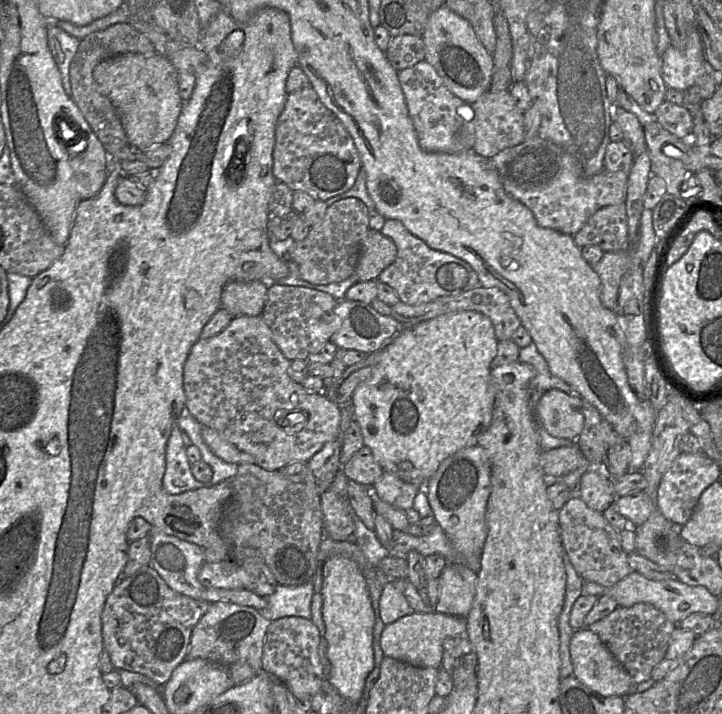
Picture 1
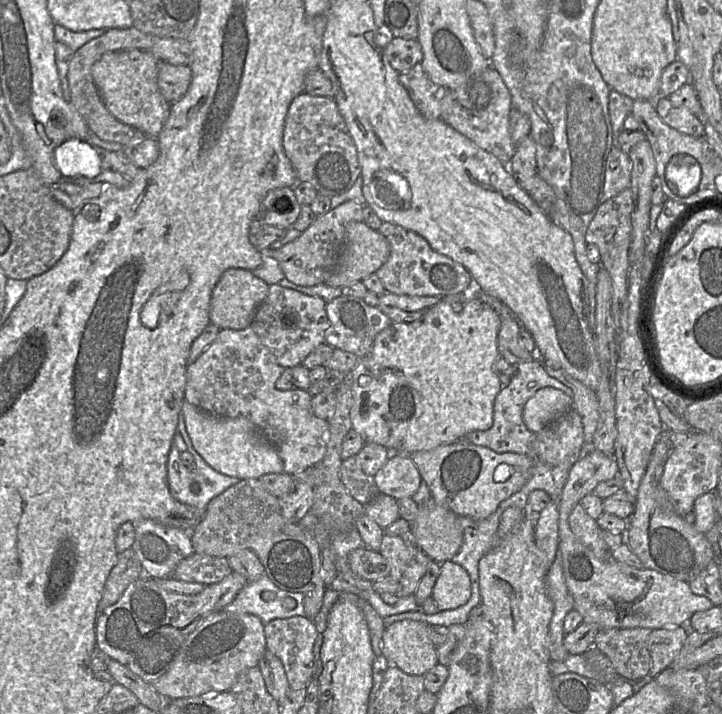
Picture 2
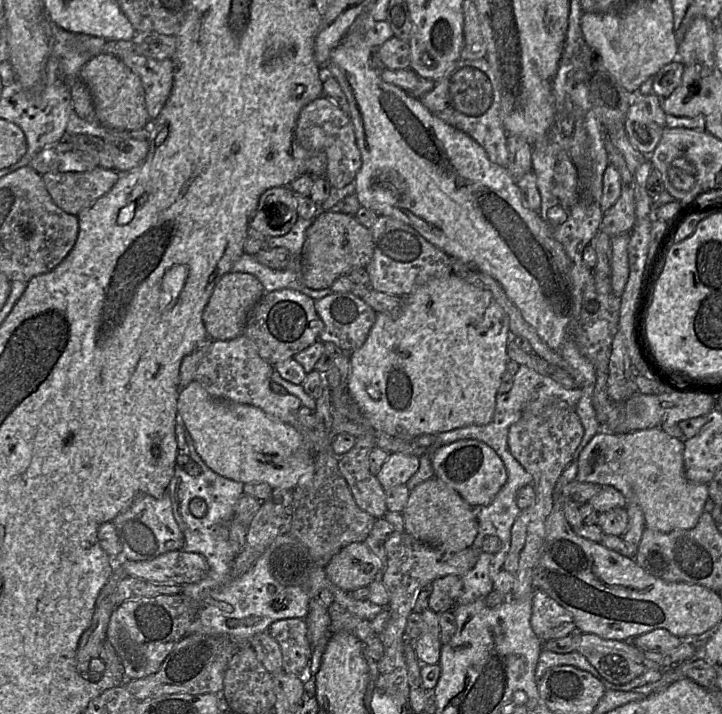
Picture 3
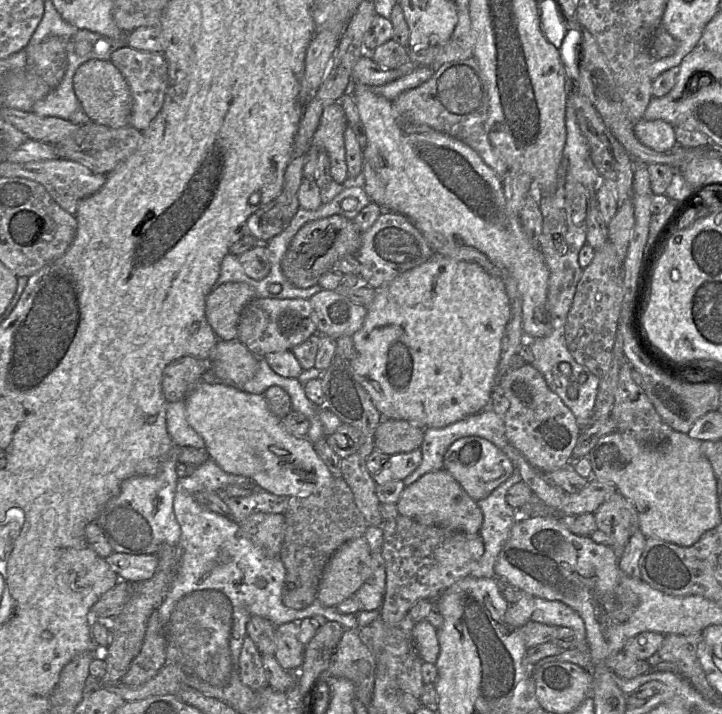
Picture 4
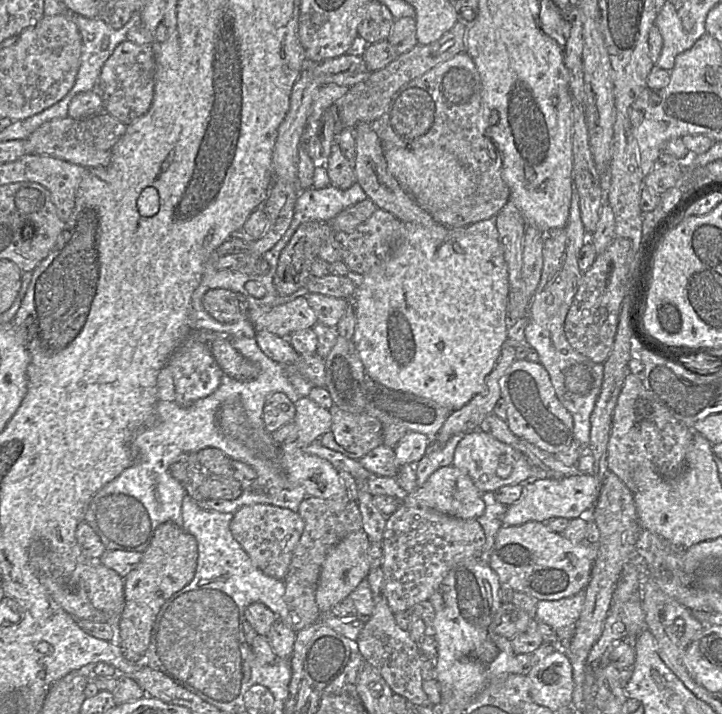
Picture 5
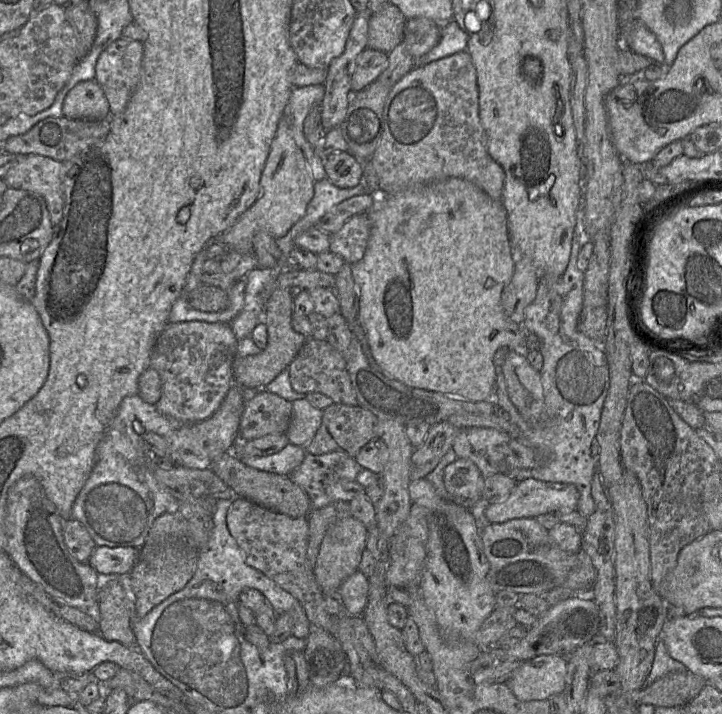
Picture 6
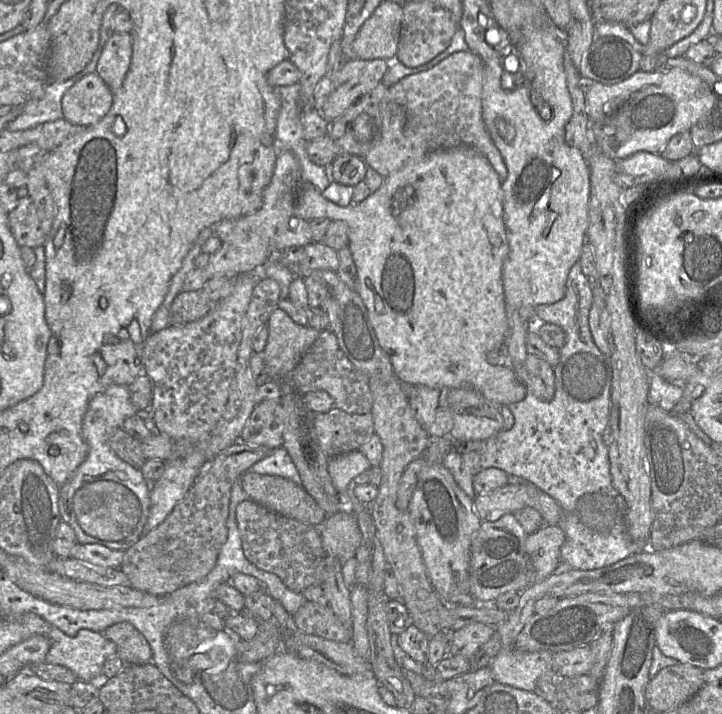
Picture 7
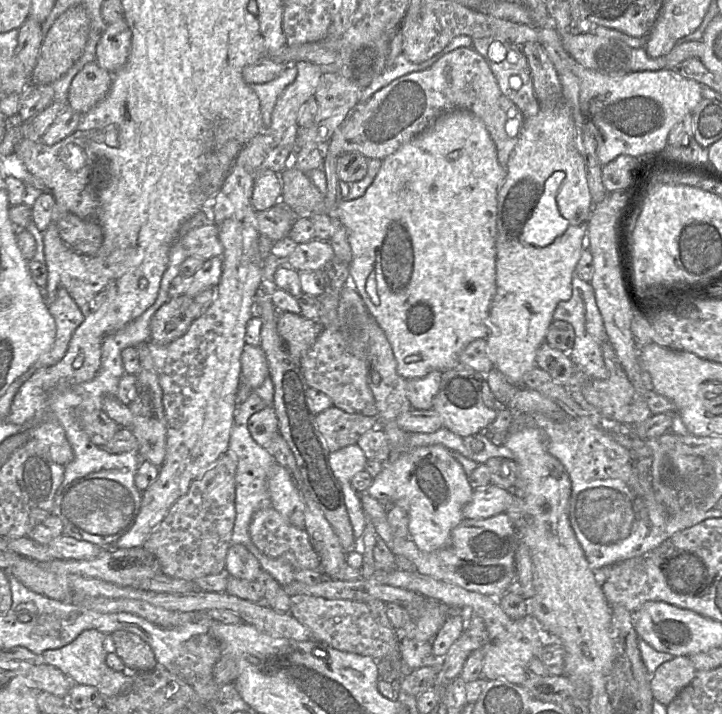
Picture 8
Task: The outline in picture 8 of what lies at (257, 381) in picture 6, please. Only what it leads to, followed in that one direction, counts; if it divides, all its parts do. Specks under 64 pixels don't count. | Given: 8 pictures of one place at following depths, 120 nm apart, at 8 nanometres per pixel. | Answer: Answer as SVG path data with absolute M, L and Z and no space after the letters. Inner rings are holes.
M280 312L277 330L288 353L301 359L324 329L320 321L306 319L302 314Z

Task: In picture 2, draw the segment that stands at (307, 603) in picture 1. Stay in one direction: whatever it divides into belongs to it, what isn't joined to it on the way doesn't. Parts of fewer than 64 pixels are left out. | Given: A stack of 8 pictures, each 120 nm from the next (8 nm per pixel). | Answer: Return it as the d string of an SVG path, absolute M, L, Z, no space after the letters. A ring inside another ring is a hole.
M266 574L254 582L247 583L223 610L255 615L265 625L275 619L306 616L303 594L280 589ZM286 597L296 601L293 610L283 607L282 600Z

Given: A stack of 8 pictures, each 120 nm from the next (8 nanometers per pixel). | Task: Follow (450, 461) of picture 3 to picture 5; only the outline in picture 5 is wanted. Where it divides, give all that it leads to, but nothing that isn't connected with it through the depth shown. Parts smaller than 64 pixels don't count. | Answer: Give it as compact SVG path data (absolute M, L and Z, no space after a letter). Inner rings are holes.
M477 429L465 434L455 449L452 465L466 473L481 493L494 492L502 486L525 484L530 480L546 478L541 469L519 450Z

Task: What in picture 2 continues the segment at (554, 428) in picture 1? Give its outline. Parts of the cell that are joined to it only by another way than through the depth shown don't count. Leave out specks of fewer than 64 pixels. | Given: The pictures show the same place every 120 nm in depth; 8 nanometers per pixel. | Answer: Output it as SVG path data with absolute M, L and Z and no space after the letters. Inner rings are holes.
M546 387L538 390L528 400L524 407L523 420L529 430L538 433L572 408L572 398L561 390Z

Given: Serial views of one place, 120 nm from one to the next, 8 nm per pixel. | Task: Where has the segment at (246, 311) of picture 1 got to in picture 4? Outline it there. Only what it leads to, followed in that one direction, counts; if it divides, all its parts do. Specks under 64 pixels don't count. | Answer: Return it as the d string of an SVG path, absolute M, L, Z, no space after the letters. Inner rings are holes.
M227 282L209 294L205 316L219 340L237 339L240 315L244 307L256 297L254 288L245 282Z

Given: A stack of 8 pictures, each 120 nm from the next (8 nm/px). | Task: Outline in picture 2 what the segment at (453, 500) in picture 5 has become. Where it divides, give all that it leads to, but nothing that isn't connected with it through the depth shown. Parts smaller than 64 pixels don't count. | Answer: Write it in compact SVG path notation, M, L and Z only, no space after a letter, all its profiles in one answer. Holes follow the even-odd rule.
M433 500L419 507L416 519L411 523L411 531L416 540L416 546L432 561L444 563L459 552L463 543L463 527L460 517L447 508L437 505Z

